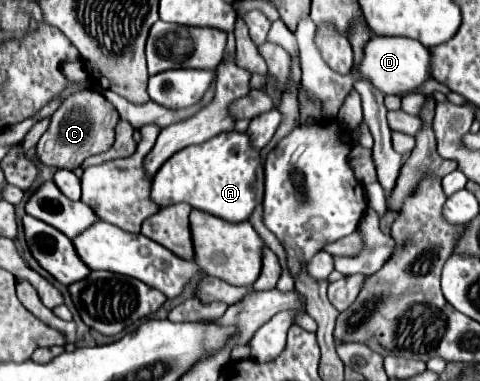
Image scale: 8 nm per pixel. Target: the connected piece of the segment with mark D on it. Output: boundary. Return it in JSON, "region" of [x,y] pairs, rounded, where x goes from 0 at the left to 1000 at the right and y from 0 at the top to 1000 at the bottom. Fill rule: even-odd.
{"region":[[[773,94],[748,189],[769,205],[798,247],[852,247],[898,210],[898,136],[856,100]]]}

